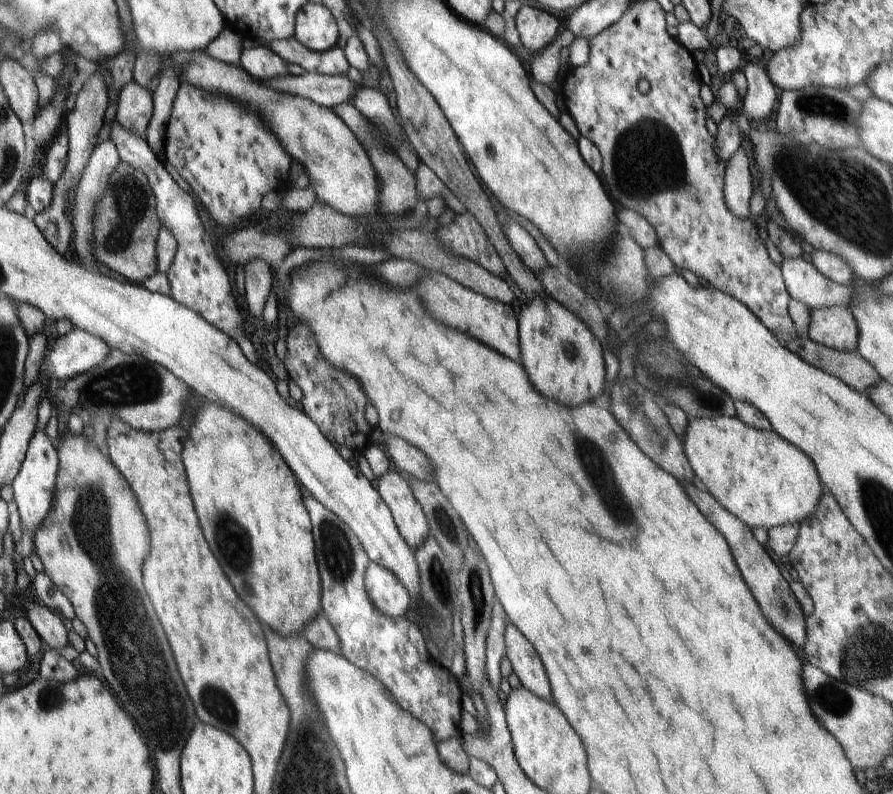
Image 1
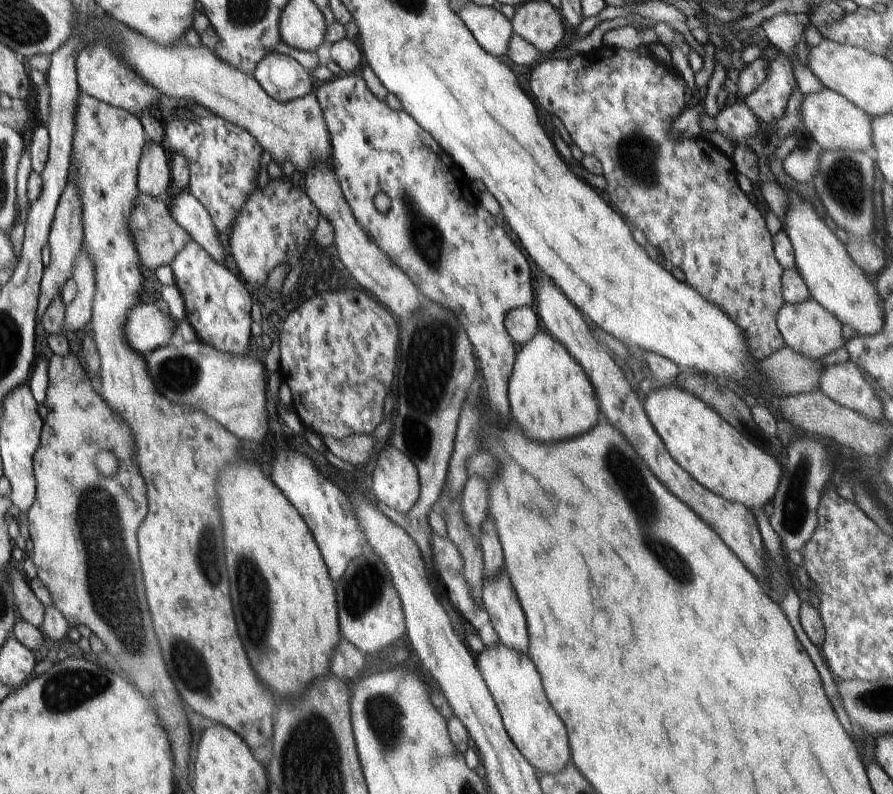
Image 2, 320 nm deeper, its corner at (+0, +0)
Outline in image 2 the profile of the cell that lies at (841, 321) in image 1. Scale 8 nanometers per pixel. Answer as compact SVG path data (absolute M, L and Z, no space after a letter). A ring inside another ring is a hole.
M812 298L800 304L785 302L777 312L776 326L786 347L791 348L797 355L804 355L813 361L826 357L827 354L845 344L842 336L842 323Z

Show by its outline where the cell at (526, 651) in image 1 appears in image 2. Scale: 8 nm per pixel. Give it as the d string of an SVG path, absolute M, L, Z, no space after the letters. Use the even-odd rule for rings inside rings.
M506 572L483 580L482 608L489 615L492 629L499 642L516 653L528 655L526 620L522 608Z

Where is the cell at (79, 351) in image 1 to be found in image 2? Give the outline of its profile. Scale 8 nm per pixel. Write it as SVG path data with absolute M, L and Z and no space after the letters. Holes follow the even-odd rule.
M138 303L128 313L125 337L129 345L140 354L149 353L170 344L176 322L154 303Z

